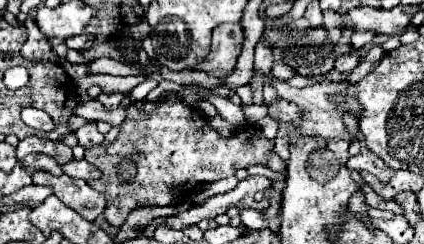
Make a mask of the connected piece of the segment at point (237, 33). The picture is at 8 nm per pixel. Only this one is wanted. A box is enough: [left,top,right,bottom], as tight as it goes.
[197,23,243,77]

